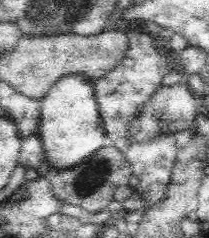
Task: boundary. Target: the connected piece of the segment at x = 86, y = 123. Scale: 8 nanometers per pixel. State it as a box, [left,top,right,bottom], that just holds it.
[38,76,106,171]

